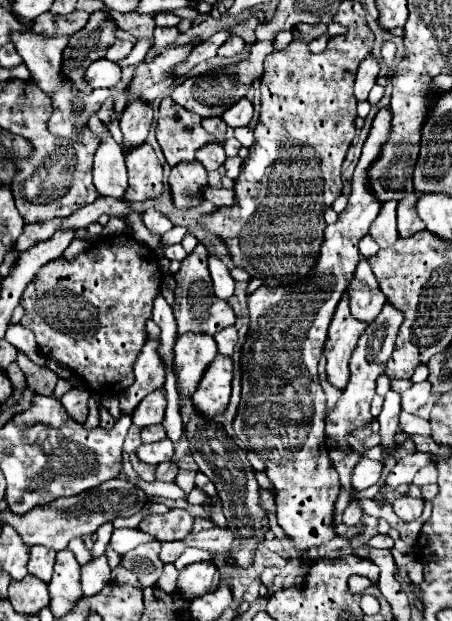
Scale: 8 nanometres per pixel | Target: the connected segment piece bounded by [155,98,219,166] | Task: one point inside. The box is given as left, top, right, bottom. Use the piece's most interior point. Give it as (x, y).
(179, 132)

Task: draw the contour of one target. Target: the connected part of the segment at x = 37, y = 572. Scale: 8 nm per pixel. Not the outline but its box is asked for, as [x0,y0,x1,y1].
[29,546,57,584]

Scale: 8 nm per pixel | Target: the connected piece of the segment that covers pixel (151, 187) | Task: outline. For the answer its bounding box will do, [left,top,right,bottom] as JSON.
[125,144,163,200]

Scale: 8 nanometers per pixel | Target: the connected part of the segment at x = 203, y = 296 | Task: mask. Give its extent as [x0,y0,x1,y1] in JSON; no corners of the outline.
[173,244,237,334]

